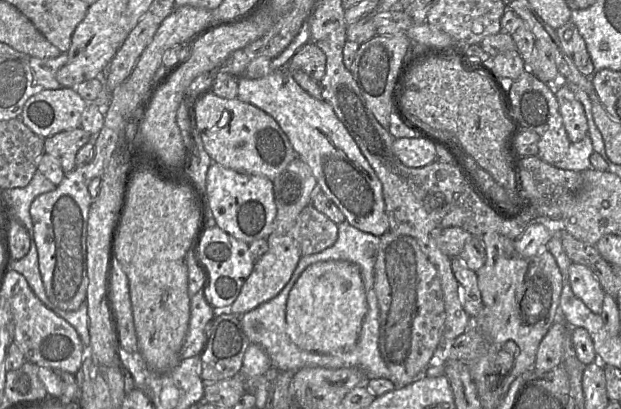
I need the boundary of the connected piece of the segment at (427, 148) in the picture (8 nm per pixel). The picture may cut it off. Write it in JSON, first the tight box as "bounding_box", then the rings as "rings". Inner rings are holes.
{"bounding_box":[392,138,436,168],"rings":[[[424,138],[395,139],[392,150],[398,159],[411,168],[421,168],[436,160],[435,145]]]}

